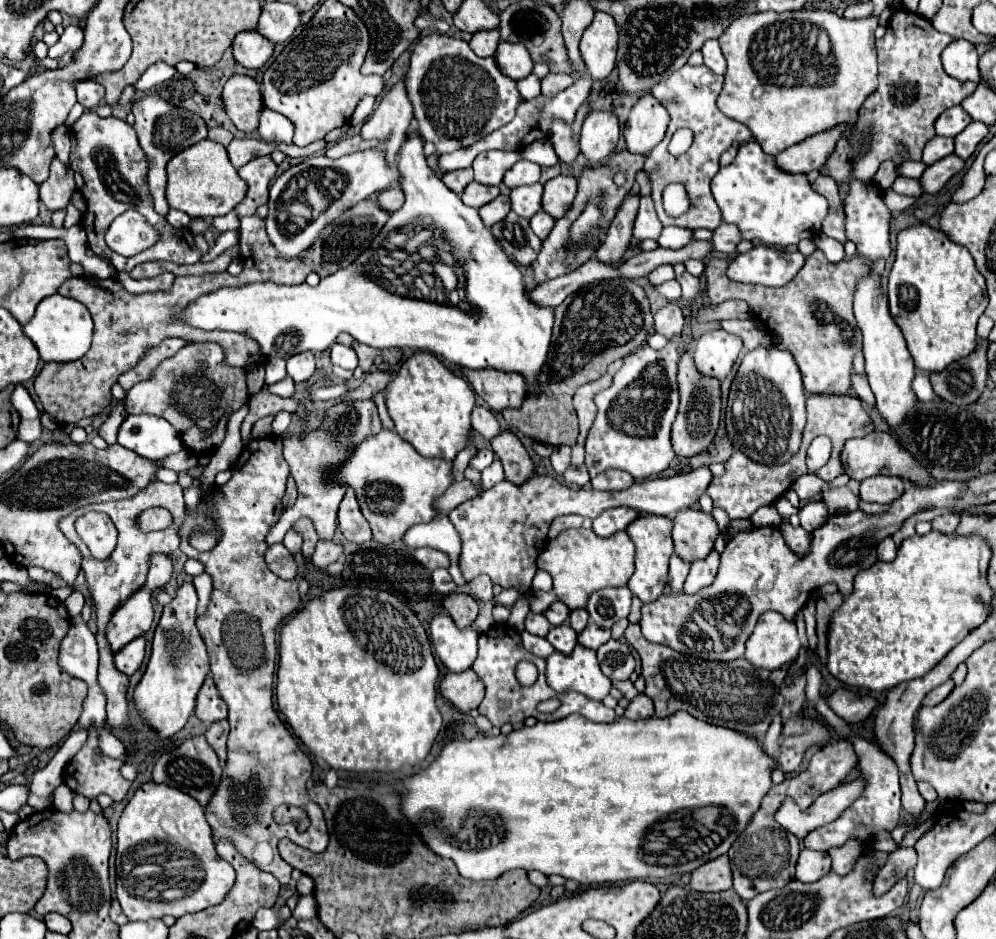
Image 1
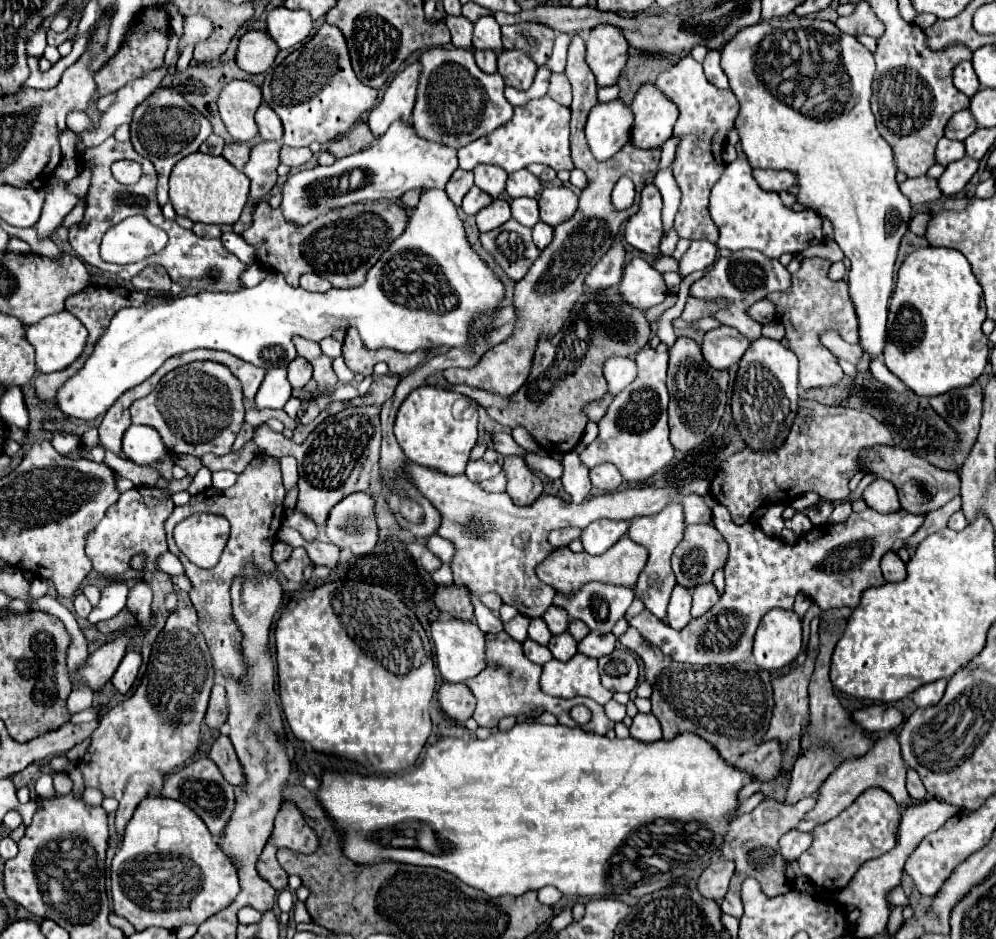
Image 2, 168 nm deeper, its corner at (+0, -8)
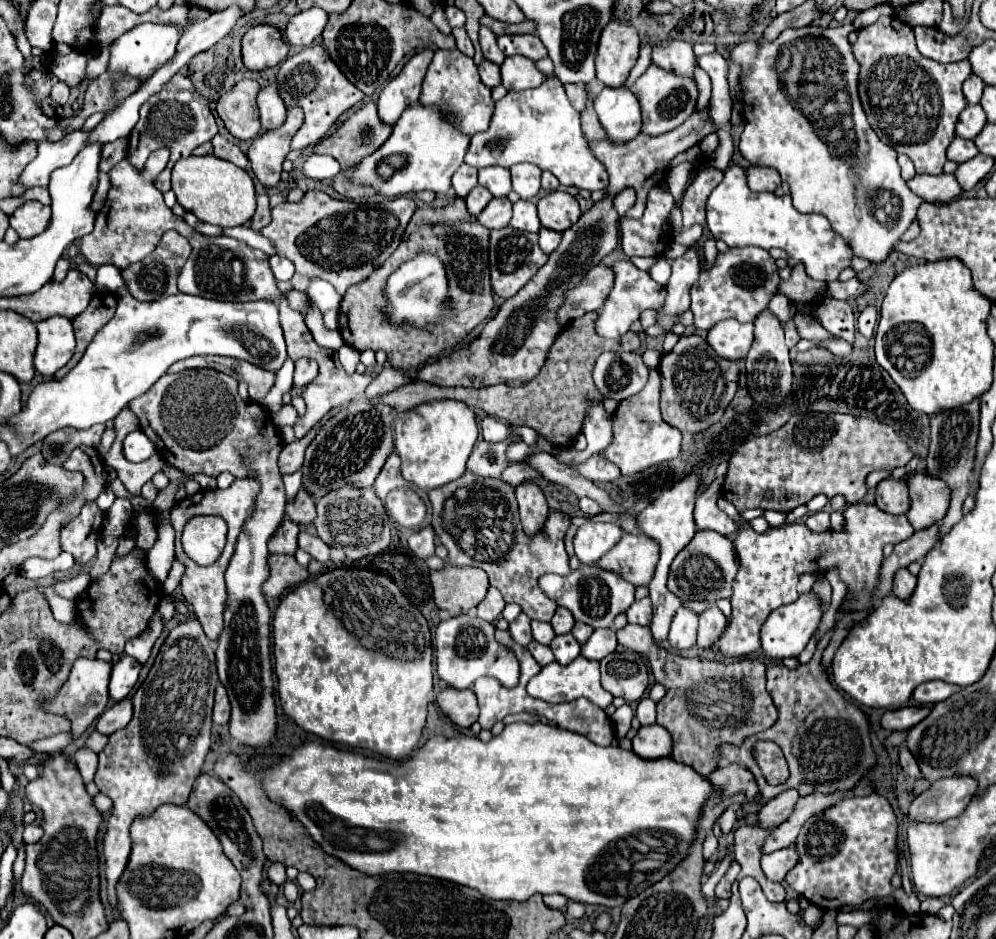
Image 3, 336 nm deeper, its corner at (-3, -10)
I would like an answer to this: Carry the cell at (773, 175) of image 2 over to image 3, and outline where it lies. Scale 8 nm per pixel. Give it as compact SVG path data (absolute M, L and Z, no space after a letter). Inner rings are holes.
M750 166L746 170L748 174L748 186L754 192L774 192L782 180L780 174L774 168L764 168L764 166Z

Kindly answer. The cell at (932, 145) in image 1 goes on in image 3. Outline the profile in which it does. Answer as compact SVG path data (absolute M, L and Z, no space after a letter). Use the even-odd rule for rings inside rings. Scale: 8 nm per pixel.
M954 138L954 142L948 146L948 160L952 162L966 162L970 158L974 158L978 154L978 148L974 146L972 140L964 140L964 138Z

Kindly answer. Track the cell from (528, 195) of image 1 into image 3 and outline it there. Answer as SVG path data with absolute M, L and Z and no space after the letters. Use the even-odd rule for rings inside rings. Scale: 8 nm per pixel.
M518 200L514 204L514 216L510 220L510 226L516 230L528 230L528 232L538 232L542 228L538 214L536 214L536 204L528 200Z

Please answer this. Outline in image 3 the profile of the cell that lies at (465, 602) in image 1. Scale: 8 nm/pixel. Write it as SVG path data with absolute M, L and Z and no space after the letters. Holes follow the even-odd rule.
M446 564L446 568L430 572L432 596L440 610L448 610L452 616L468 614L470 608L478 606L488 590L488 576L478 568L456 568Z

